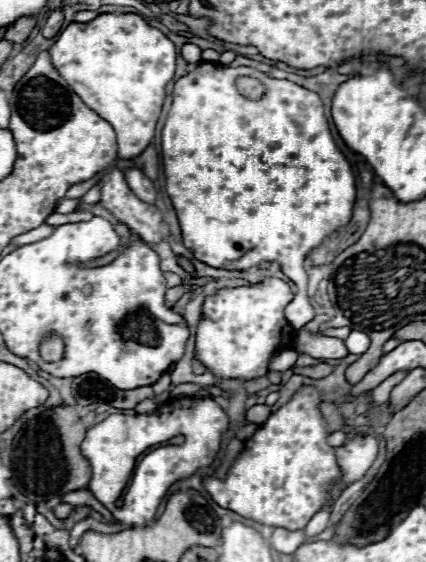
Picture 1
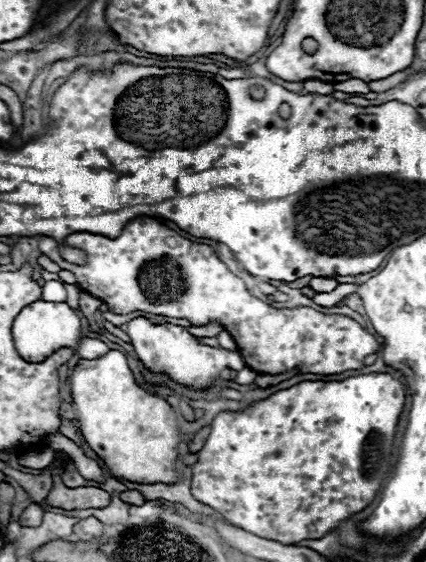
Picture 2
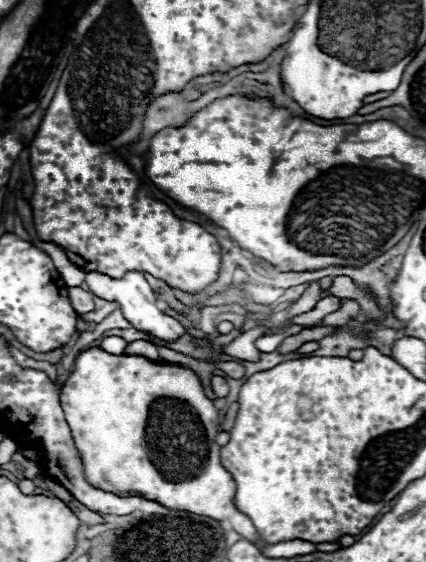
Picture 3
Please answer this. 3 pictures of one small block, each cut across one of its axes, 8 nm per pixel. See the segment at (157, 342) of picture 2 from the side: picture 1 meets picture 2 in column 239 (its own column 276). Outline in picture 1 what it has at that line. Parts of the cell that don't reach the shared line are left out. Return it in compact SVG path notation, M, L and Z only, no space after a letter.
M280 350L280 352L276 352L276 354L272 356L270 364L274 366L274 370L284 372L284 370L288 370L288 368L294 366L296 358L298 358L298 352L296 352L296 350Z

